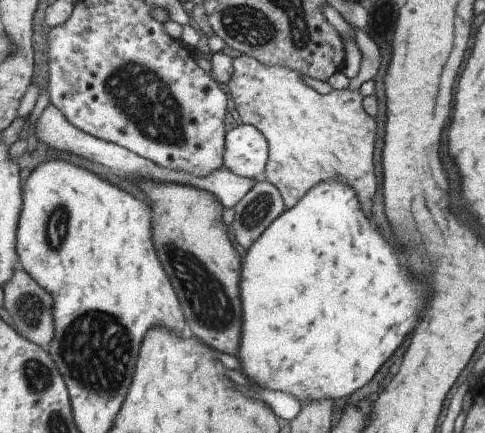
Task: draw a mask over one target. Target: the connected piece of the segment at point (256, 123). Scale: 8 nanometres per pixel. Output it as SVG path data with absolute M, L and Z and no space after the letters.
M242 55L232 61L233 71L230 80L226 83L229 88L230 96L232 96L232 102L234 102L234 108L240 116L240 120L244 125L252 125L256 130L260 131L260 134L265 138L267 142L267 159L265 167L261 177L266 179L270 184L273 184L280 193L282 202L284 203L285 210L290 210L313 186L318 183L323 183L331 180L342 181L347 183L354 191L356 198L358 198L358 204L362 206L364 214L370 214L370 196L374 194L376 190L376 180L374 180L374 164L372 164L372 158L374 158L374 152L372 152L372 146L374 146L374 138L376 138L376 120L362 108L361 102L363 96L360 95L358 89L348 90L340 89L339 91L331 91L328 94L319 94L311 87L300 81L298 76L302 74L296 71L287 69L286 67L268 67L259 63L256 59L245 57Z

